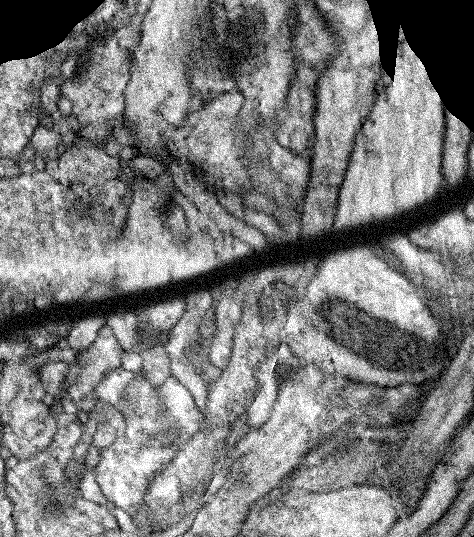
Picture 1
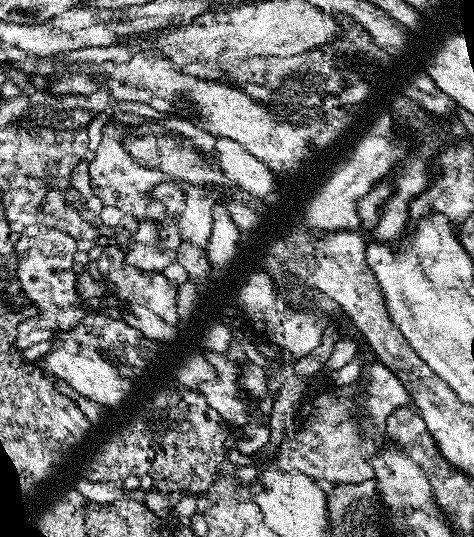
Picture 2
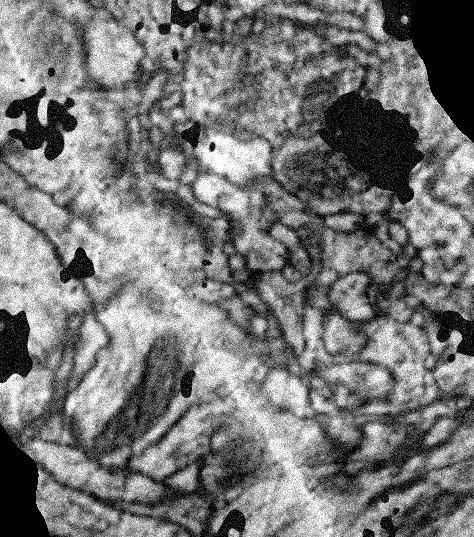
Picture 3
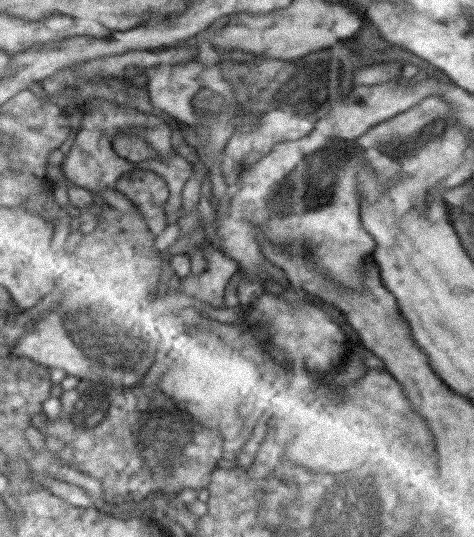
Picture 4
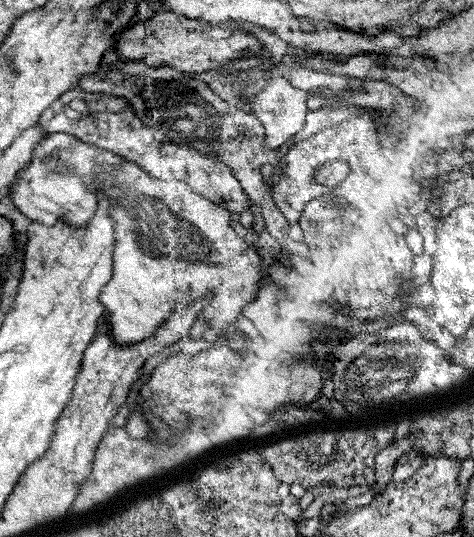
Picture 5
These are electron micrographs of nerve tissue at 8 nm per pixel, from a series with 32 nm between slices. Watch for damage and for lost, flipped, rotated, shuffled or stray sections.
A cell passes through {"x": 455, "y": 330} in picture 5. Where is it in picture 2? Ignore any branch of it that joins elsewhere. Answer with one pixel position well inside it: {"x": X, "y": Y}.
{"x": 45, "y": 254}

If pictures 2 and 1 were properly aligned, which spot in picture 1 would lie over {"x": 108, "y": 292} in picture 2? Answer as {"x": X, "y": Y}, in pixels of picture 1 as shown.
{"x": 68, "y": 365}

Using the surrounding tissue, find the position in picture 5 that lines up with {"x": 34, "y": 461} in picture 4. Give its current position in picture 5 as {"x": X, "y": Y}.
{"x": 438, "y": 422}

